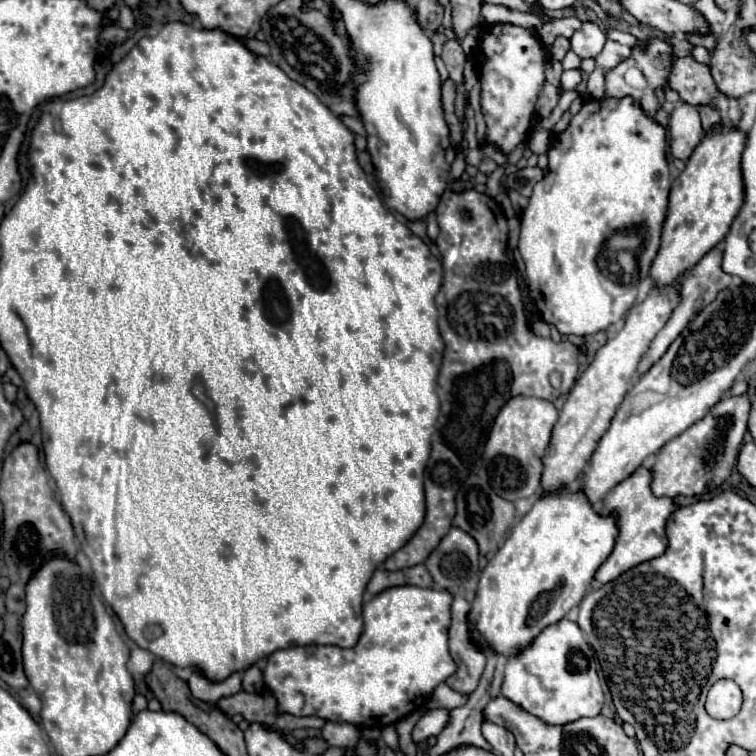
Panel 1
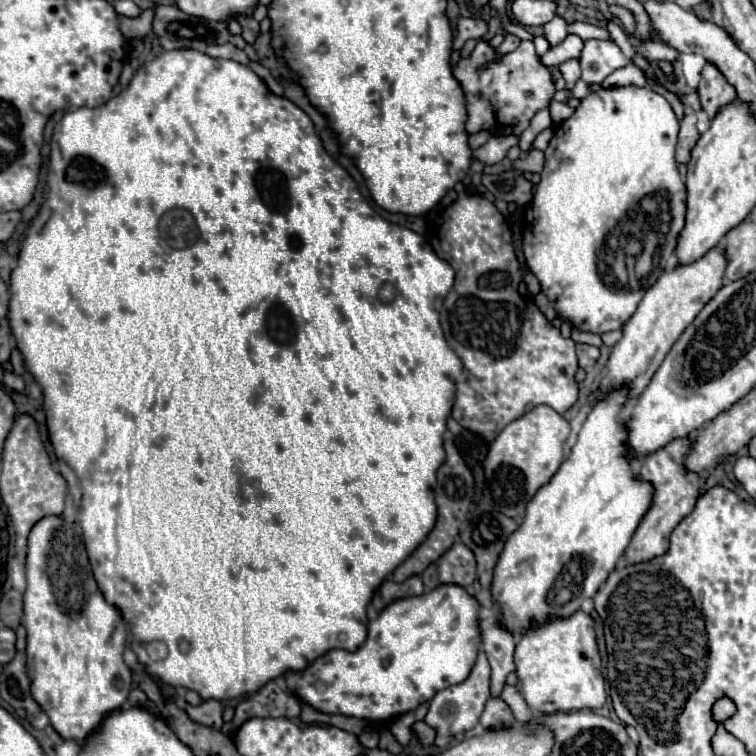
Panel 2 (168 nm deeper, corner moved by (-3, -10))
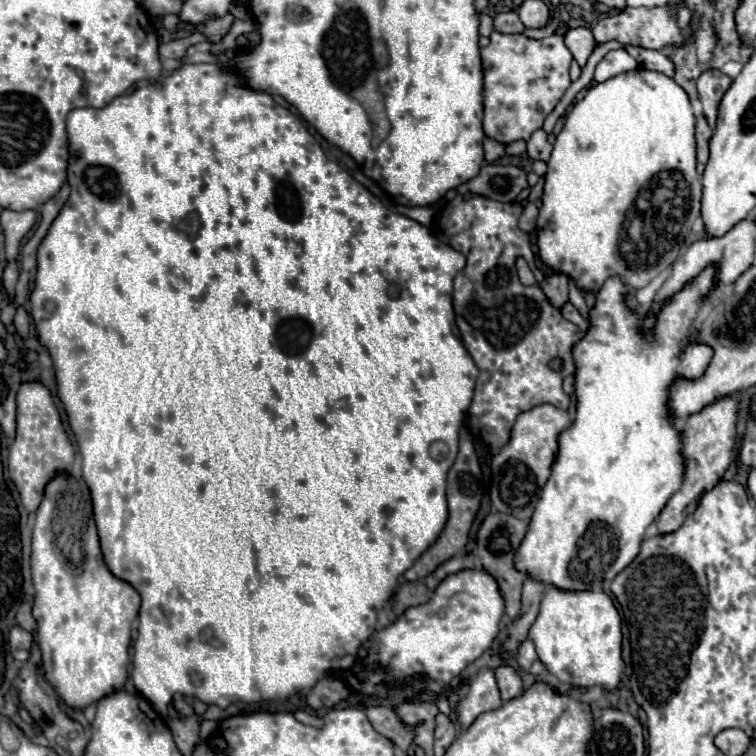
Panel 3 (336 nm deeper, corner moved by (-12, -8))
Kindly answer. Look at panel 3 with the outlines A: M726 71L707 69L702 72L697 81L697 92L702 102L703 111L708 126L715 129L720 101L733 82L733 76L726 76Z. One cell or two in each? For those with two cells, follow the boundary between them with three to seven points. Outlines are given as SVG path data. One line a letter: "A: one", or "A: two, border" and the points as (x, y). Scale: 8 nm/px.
A: one

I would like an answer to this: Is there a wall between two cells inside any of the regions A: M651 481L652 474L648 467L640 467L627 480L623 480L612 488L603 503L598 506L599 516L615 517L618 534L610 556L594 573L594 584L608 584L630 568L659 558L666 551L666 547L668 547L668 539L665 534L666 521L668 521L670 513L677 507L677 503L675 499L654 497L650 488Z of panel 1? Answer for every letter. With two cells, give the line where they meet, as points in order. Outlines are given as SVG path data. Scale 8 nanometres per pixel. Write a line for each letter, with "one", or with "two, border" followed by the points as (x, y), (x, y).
A: one

